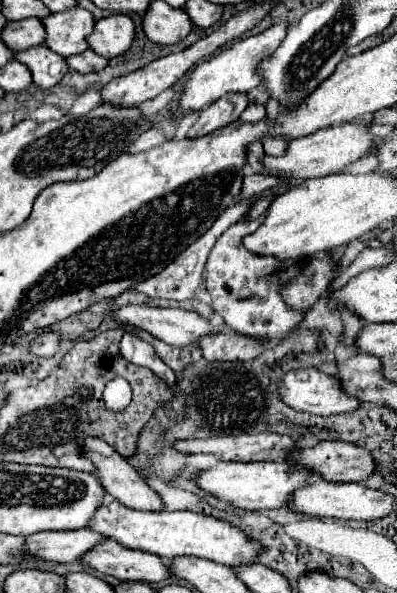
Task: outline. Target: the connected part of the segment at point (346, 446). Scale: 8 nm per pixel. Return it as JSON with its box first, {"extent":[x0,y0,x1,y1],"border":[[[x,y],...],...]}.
{"extent":[288,441,376,483],"border":[[[320,441],[316,447],[302,447],[294,455],[288,461],[320,473],[328,481],[358,483],[376,473],[372,453],[344,441]]]}

